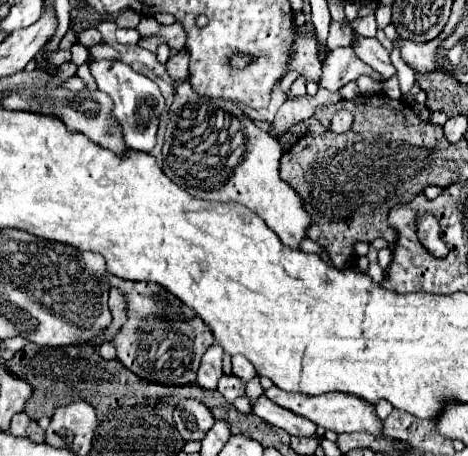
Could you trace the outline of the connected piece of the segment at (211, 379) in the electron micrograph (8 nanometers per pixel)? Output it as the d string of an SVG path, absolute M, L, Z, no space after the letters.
M215 343L213 347L209 347L209 351L205 351L199 373L197 373L197 385L201 389L217 389L219 377L221 377L221 359L223 359L223 349Z

